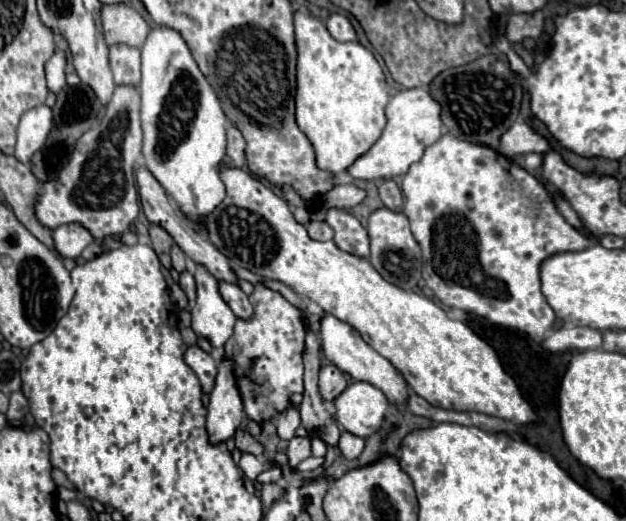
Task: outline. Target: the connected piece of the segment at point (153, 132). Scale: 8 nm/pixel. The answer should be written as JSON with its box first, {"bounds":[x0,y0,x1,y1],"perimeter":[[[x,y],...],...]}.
{"bounds":[139,27,229,237],"perimeter":[[[155,27],[149,31],[149,37],[141,47],[141,73],[143,83],[139,89],[145,165],[167,195],[171,195],[193,229],[207,237],[205,217],[225,199],[219,167],[225,157],[225,131],[229,121],[215,91],[175,29]]]}

